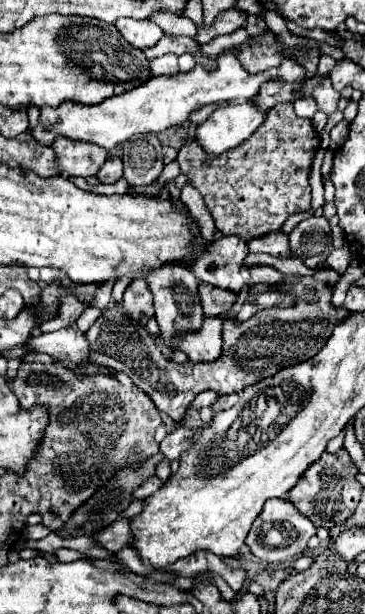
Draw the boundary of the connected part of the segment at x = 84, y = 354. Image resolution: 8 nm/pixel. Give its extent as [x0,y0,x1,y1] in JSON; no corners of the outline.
[26,324,90,376]

